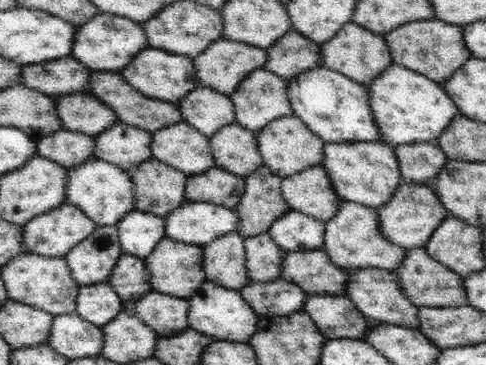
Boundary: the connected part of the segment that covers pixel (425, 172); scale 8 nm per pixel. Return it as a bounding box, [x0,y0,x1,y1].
[394,141,449,185]

